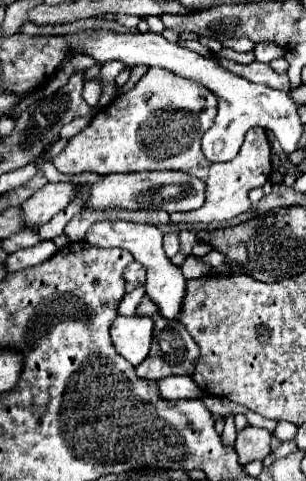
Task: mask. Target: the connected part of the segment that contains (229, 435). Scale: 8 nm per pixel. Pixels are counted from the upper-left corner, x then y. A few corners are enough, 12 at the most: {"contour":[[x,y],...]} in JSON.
{"contour":[[233,413],[225,417],[225,431],[221,435],[227,445],[233,445],[237,431]]}

